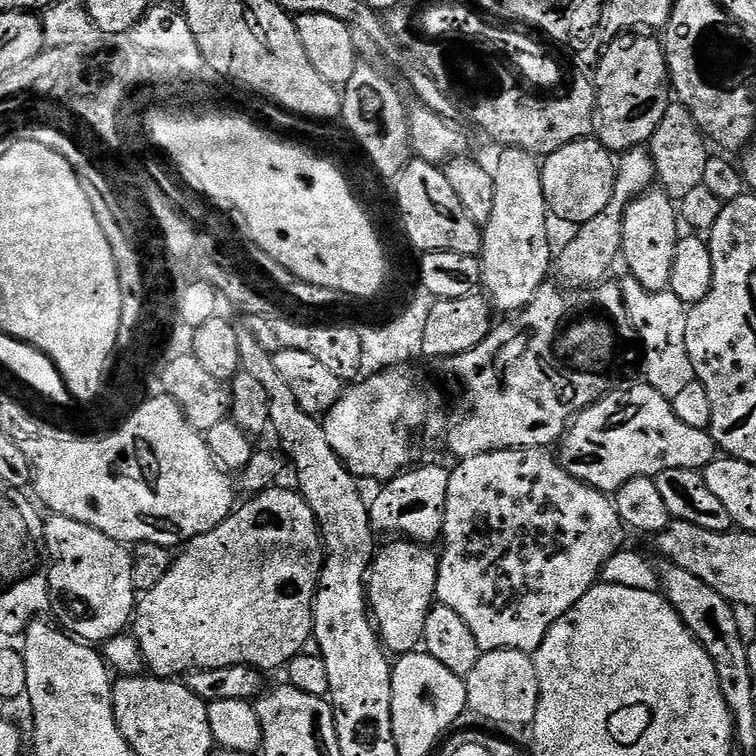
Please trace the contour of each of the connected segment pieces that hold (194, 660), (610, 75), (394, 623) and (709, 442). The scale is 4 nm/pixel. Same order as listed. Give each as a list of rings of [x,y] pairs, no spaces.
[[[273,486],[244,501],[231,516],[227,516],[218,526],[214,526],[214,530],[196,536],[183,545],[181,552],[184,553],[181,556],[179,553],[173,559],[166,578],[162,578],[162,582],[158,582],[154,590],[145,592],[139,597],[134,613],[134,635],[138,644],[142,646],[146,668],[151,675],[157,678],[180,678],[202,668],[225,668],[239,664],[249,664],[250,667],[261,670],[283,669],[288,661],[305,651],[307,644],[304,643],[307,640],[309,643],[312,636],[312,603],[316,600],[320,571],[324,569],[324,537],[320,535],[320,524],[316,521],[314,510],[310,510],[310,506],[299,491],[293,489],[291,492],[288,488]]]
[[[621,34],[609,39],[608,49],[596,72],[594,68],[594,82],[601,94],[602,106],[598,115],[602,125],[598,139],[613,154],[623,154],[631,148],[647,145],[670,103],[670,81],[664,46],[657,37],[655,40],[652,36],[655,35]]]
[[[396,538],[377,551],[368,581],[368,603],[380,639],[392,654],[417,651],[424,638],[424,627],[430,610],[437,603],[436,583],[440,570],[440,557],[432,553],[427,543]]]
[[[646,382],[629,383],[627,386],[621,386],[614,392],[609,392],[608,395],[602,397],[602,399],[596,401],[588,407],[585,412],[581,412],[575,420],[572,421],[571,428],[564,434],[562,441],[562,447],[559,449],[558,456],[562,461],[563,466],[572,476],[578,478],[591,485],[592,488],[599,489],[600,492],[607,492],[609,494],[615,494],[620,491],[621,488],[625,488],[626,485],[632,480],[635,480],[638,476],[647,476],[649,478],[655,478],[660,475],[661,472],[666,470],[678,470],[679,468],[685,468],[686,470],[702,470],[706,465],[718,456],[718,445],[712,438],[711,431],[703,428],[695,428],[694,426],[686,426],[686,422],[682,422],[682,418],[678,418],[676,409],[672,407],[672,401],[669,397],[663,396],[658,390],[654,390]]]

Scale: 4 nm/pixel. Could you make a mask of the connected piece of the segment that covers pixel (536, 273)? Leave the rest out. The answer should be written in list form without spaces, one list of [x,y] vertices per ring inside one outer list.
[[[505,147],[502,150],[502,154],[499,156],[496,162],[496,168],[493,169],[493,176],[495,178],[494,186],[494,207],[493,213],[490,214],[490,219],[486,225],[483,225],[483,246],[481,248],[481,285],[485,290],[485,293],[489,296],[492,301],[493,307],[498,311],[498,309],[504,311],[504,314],[515,314],[519,311],[523,311],[534,298],[534,294],[537,293],[543,283],[547,281],[547,276],[549,270],[552,270],[552,265],[554,262],[554,250],[552,254],[552,244],[550,242],[550,236],[548,234],[548,220],[550,221],[550,213],[548,211],[548,206],[545,202],[545,194],[542,190],[541,182],[541,165],[539,159],[522,148],[516,147]]]

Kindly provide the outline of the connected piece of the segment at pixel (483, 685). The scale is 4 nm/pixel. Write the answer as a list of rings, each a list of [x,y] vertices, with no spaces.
[[[518,650],[485,652],[478,658],[478,666],[474,666],[474,670],[470,670],[470,674],[464,680],[464,689],[468,695],[468,708],[476,711],[482,719],[493,720],[496,724],[531,725],[534,714],[538,710],[538,698],[540,697],[536,661],[529,653]]]

